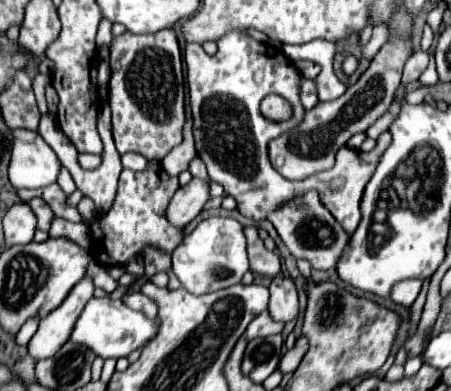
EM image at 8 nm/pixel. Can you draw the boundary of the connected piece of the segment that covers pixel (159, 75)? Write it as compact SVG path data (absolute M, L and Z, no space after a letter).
M172 30L156 34L122 34L110 46L110 108L112 134L120 154L136 152L148 160L162 160L182 142L184 78L178 38Z

